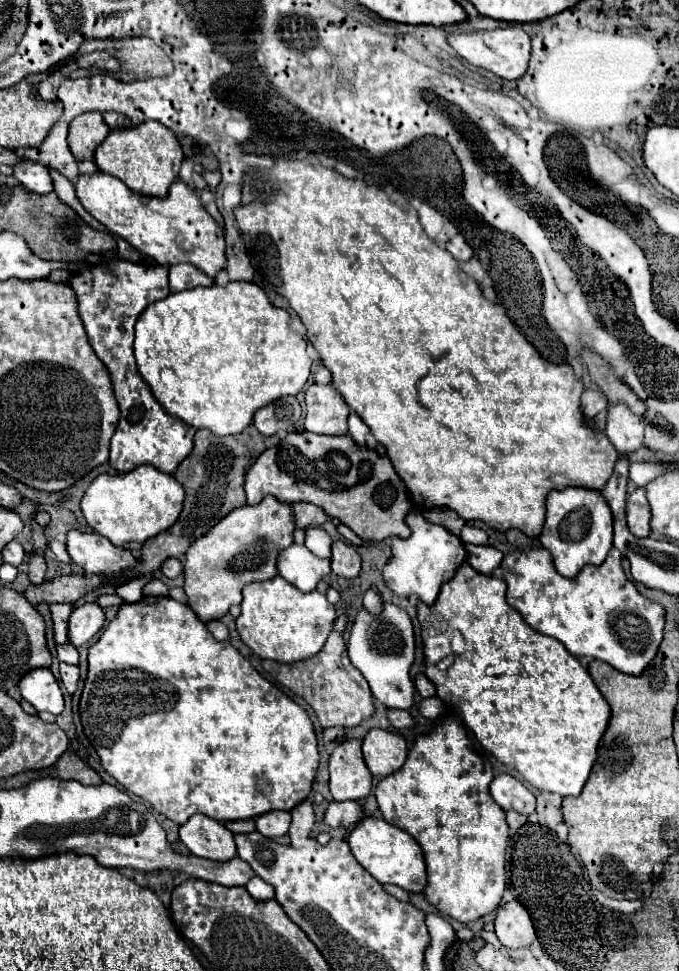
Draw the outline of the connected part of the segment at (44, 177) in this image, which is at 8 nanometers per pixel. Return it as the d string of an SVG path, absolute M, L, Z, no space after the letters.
M23 160L21 164L15 164L15 178L35 194L49 194L53 192L53 180L49 176L49 170L43 164Z

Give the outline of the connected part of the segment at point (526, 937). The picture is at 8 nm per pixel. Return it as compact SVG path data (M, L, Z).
M517 900L499 908L495 918L495 934L505 948L525 948L537 940L533 920Z

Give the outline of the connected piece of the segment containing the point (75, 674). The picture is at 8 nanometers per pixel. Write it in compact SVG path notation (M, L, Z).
M61 662L59 672L61 672L61 682L63 682L65 690L69 694L73 694L77 690L77 682L79 682L79 666L71 666L71 664Z

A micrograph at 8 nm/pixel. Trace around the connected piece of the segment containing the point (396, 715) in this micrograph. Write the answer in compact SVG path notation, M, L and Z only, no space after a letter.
M387 710L387 718L397 730L415 726L415 720L413 720L413 716L407 710Z

